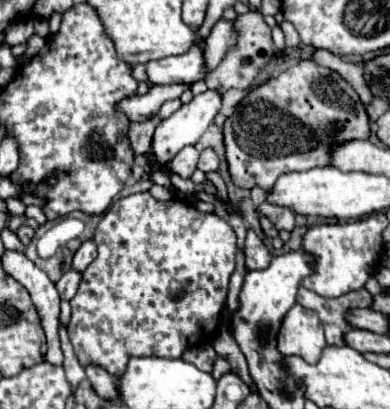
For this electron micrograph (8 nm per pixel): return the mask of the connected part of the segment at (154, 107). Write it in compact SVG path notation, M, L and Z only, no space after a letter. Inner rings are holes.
M165 84L165 86L151 86L147 94L133 94L125 96L115 104L115 110L125 114L131 122L133 120L147 120L149 116L155 116L159 108L175 98L181 98L185 90L191 90L193 84Z

